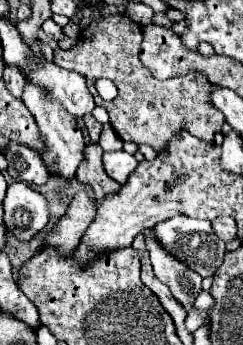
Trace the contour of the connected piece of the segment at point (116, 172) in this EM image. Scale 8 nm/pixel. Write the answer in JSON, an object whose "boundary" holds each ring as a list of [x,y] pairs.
{"boundary":[[[124,150],[104,154],[104,170],[110,174],[112,180],[120,184],[128,180],[128,176],[136,170],[136,166],[138,166],[138,160],[132,154],[126,154]]]}

